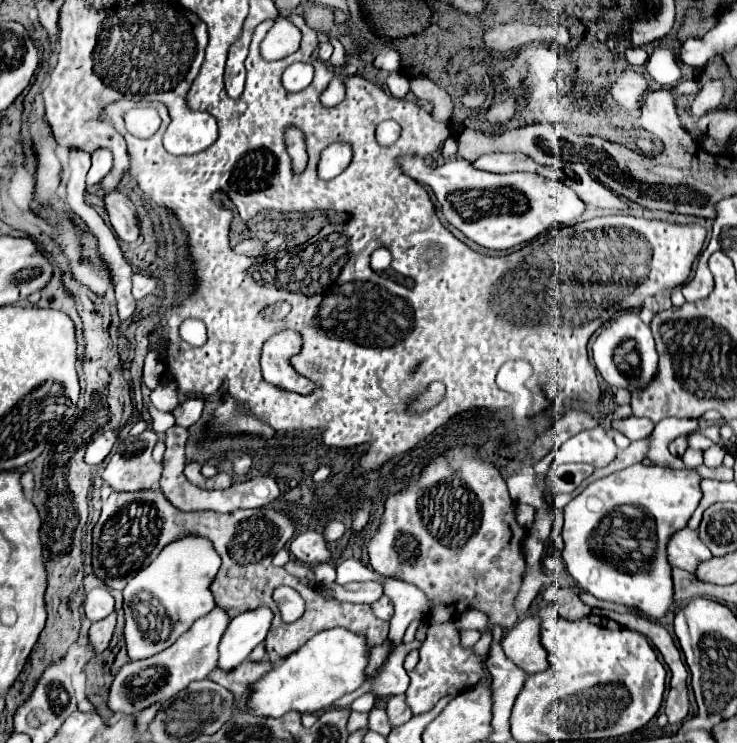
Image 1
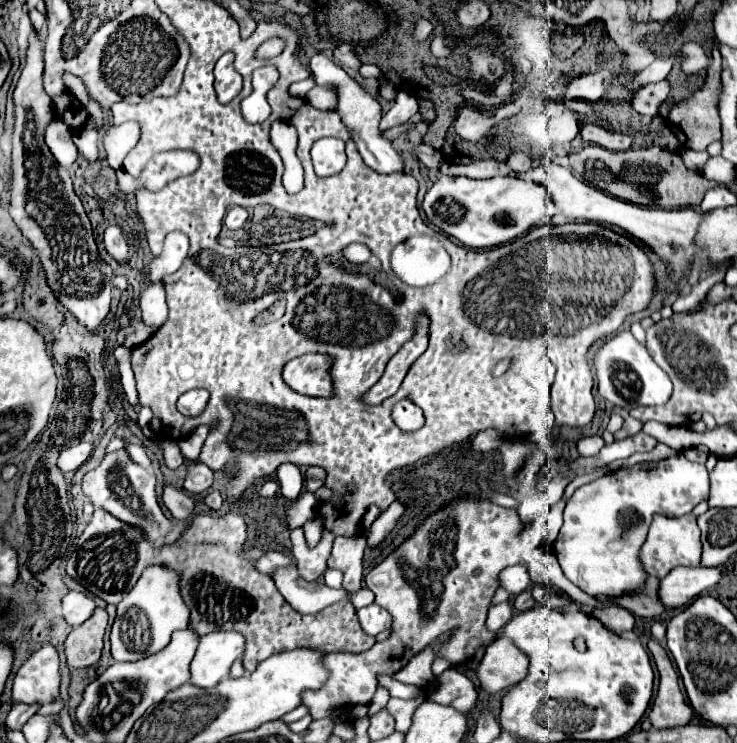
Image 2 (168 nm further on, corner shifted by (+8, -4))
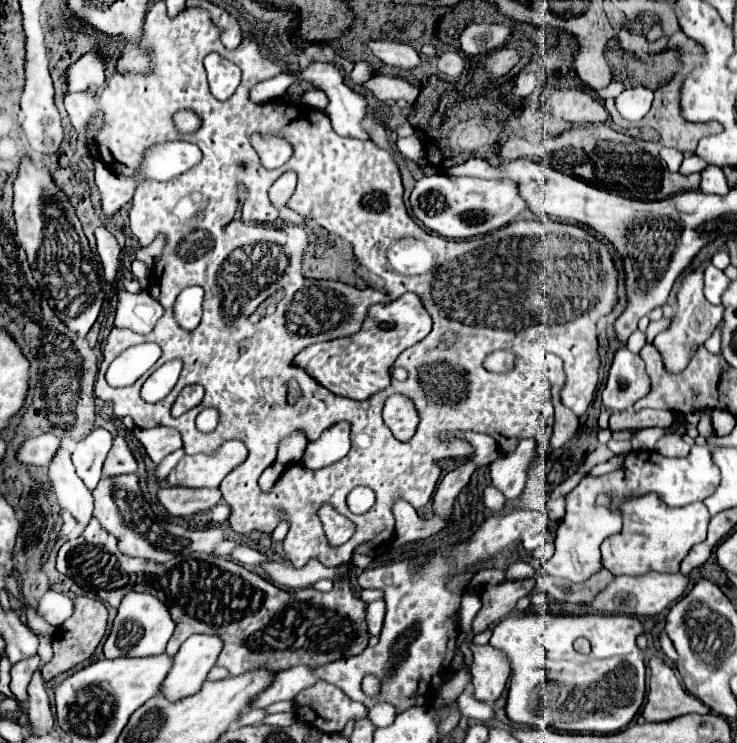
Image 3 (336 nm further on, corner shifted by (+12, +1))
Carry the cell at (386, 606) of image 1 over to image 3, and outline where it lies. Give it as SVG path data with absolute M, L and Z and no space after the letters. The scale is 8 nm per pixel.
M382 600L370 602L366 608L366 622L368 622L368 630L372 636L378 636L382 630L382 622L384 622L384 612L386 612L386 604Z

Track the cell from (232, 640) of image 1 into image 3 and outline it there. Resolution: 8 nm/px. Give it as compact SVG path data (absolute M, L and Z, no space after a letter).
M192 634L172 658L172 670L168 670L162 682L162 694L170 702L196 694L206 680L206 674L216 664L222 650L222 640L206 634Z

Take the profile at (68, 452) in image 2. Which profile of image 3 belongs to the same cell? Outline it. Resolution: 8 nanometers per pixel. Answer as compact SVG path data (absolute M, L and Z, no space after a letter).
M42 434L42 436L34 436L34 438L26 438L18 452L16 452L16 458L22 462L22 464L34 464L34 466L48 466L52 456L56 454L60 446L60 438L56 438L54 434Z

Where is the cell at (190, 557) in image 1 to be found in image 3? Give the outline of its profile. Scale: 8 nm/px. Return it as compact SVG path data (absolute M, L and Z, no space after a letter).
M130 592L124 596L112 632L104 642L104 656L106 658L120 658L120 656L156 656L166 650L166 644L174 632L174 622L168 614L168 608L150 594Z

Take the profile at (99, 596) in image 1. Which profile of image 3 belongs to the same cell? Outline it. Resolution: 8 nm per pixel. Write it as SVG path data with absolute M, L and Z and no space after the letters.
M52 590L46 592L36 606L36 614L42 616L54 628L58 628L64 620L68 620L72 610L74 610L74 600Z

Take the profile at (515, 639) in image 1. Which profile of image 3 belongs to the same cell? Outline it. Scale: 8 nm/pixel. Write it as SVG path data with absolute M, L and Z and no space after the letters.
M470 644L470 650L474 652L474 664L472 664L474 698L492 704L500 698L500 694L506 688L510 666L506 664L504 654L500 654L496 648L492 650L490 644L486 646Z

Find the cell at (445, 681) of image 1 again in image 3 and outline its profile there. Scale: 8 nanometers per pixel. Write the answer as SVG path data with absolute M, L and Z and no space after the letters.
M376 704L370 712L368 712L368 720L374 724L374 726L388 726L392 724L392 720L396 718L396 708L390 706L390 704Z

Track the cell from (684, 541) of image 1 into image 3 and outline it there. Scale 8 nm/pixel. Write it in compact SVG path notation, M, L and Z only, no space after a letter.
M600 494L600 498L596 498L596 504L612 512L620 512L622 516L620 534L602 542L602 566L608 568L614 576L636 576L652 570L662 574L676 572L688 550L706 538L706 526L710 522L710 514L704 502L668 508L668 504L664 504L664 500L658 494L622 498L618 504L614 504L608 494Z

